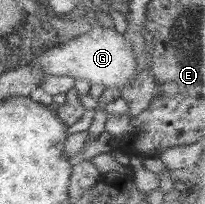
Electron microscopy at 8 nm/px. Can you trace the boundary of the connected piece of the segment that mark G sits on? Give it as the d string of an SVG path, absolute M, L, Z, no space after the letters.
M90 19L91 29L69 41L60 42L56 47L47 47L31 62L33 68L37 68L42 75L68 76L73 80L82 78L88 84L100 85L104 88L128 87L135 75L135 58L132 54L129 42L122 33L114 29L104 28Z

